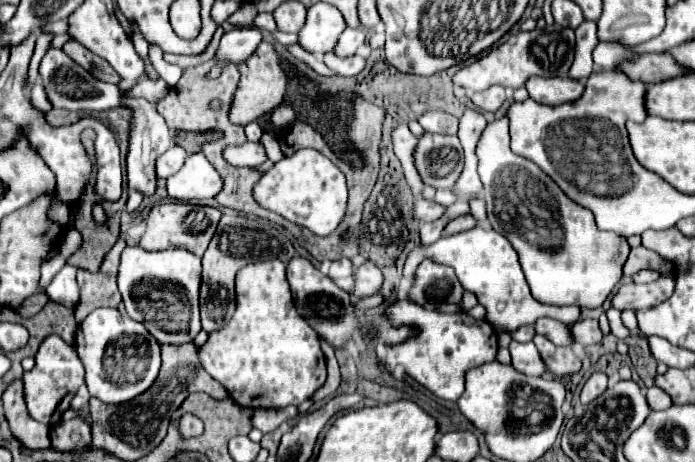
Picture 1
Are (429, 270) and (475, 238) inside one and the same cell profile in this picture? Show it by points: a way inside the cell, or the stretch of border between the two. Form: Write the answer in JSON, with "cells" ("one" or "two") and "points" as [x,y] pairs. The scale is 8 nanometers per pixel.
{"cells":"two","points":[[409,284],[413,282],[415,272],[420,263],[425,258],[430,258],[436,260],[436,263],[453,267],[457,278],[465,290]]}

